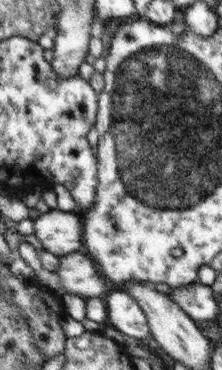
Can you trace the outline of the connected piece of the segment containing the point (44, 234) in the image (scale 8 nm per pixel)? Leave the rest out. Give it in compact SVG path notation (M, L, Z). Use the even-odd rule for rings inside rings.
M57 209L33 216L34 234L41 241L45 251L56 254L58 257L71 254L83 249L83 216L79 211L63 212Z

